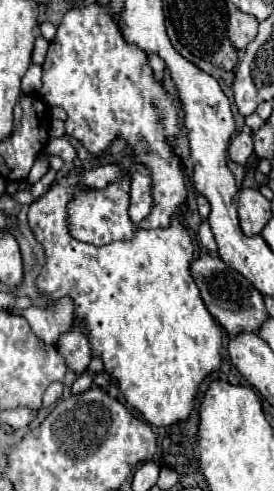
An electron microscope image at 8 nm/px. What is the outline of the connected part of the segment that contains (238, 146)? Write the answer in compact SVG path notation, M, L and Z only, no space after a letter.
M239 132L237 136L233 136L231 144L229 144L229 158L237 164L245 164L249 160L249 156L253 154L253 138L247 132Z

